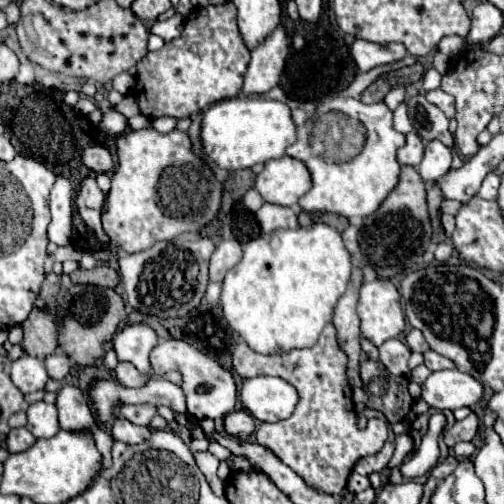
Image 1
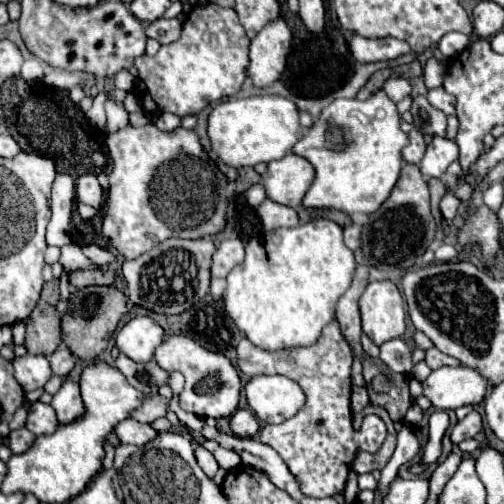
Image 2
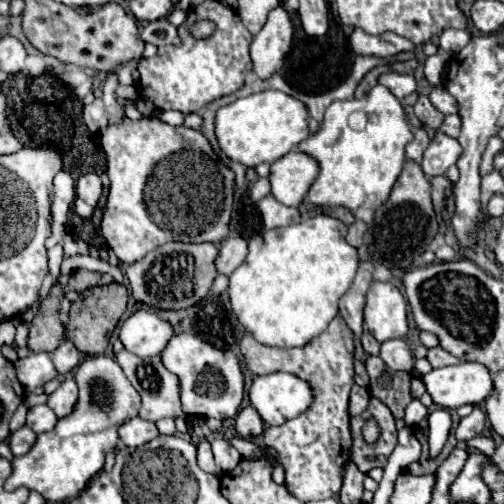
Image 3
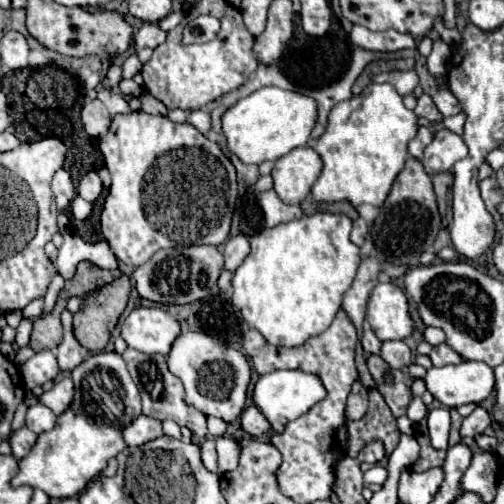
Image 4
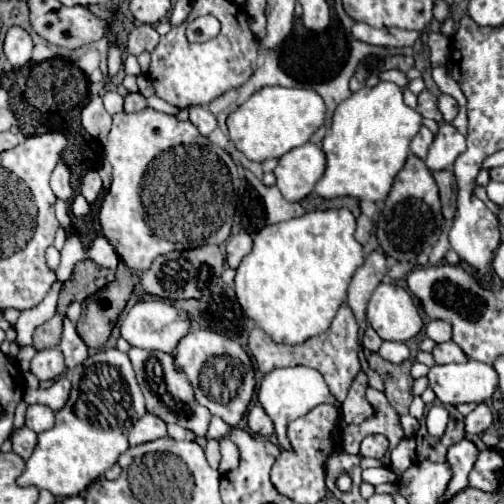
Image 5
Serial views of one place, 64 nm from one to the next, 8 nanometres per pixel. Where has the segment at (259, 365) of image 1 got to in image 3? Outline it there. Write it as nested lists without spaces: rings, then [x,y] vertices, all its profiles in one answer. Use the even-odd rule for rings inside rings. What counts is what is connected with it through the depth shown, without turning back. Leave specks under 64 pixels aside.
[[[336,316],[328,328],[300,348],[268,348],[244,336],[240,342],[240,352],[244,356],[246,370],[254,376],[272,374],[272,372],[290,372],[310,384],[314,400],[306,412],[294,420],[284,422],[282,426],[266,426],[262,442],[268,448],[278,452],[280,462],[286,470],[288,490],[300,500],[324,500],[332,498],[342,488],[344,468],[350,462],[352,434],[350,434],[350,414],[348,414],[348,396],[354,384],[354,342],[352,332],[340,316]],[[368,420],[366,426],[364,426],[364,430],[362,430],[362,434],[364,434],[364,442],[366,444],[376,444],[378,438],[380,438],[380,426],[378,426],[378,422],[376,420]]]

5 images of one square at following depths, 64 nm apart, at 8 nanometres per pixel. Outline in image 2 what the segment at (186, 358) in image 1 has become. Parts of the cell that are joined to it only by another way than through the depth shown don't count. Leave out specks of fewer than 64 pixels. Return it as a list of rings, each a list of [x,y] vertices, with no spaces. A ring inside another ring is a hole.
[[[170,336],[166,338],[154,352],[156,364],[166,372],[182,372],[186,378],[184,392],[180,392],[180,408],[186,412],[196,414],[198,418],[224,418],[232,416],[240,400],[240,376],[232,362],[224,354],[208,352],[200,348],[188,336]]]

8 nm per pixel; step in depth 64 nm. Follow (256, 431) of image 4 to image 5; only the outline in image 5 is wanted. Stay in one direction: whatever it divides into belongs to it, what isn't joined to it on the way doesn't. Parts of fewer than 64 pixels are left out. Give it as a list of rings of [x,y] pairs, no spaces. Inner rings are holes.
[[[260,404],[250,408],[250,412],[246,416],[246,422],[248,422],[248,430],[256,436],[270,436],[274,432],[274,424],[268,418],[268,414],[262,410]]]

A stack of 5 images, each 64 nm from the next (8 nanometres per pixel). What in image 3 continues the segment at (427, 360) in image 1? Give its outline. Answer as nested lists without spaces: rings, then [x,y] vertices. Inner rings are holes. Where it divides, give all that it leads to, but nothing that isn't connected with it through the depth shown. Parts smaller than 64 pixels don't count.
[[[440,346],[430,348],[426,358],[428,358],[428,362],[432,364],[432,368],[442,368],[442,366],[450,366],[450,364],[460,364],[460,360],[458,360],[458,358],[454,358],[452,354],[444,352]]]

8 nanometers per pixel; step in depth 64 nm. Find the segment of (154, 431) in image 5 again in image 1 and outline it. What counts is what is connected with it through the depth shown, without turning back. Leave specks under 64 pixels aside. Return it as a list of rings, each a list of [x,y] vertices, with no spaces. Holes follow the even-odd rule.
[[[116,420],[112,424],[112,438],[114,440],[120,440],[120,442],[126,442],[126,444],[142,444],[148,440],[150,436],[150,428],[144,428],[144,426],[136,426],[128,420]]]

